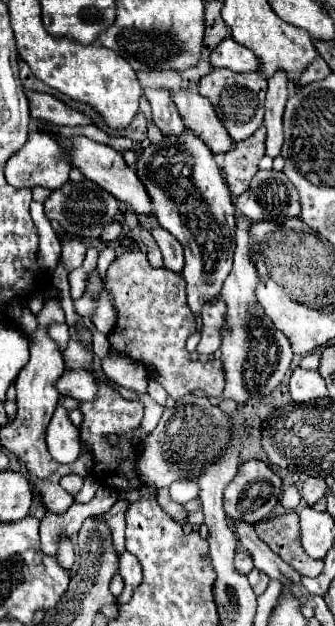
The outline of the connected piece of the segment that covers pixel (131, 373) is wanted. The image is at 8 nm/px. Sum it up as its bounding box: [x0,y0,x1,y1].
[103,353,149,393]

